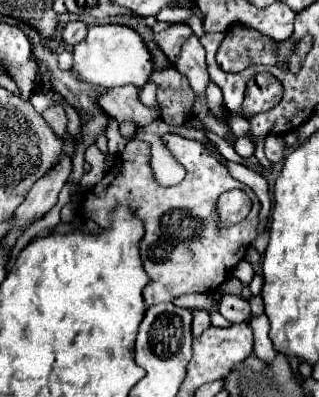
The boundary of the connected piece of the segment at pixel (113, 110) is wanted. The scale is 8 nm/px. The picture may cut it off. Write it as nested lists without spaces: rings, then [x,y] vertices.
[[[134,85],[106,89],[98,97],[98,103],[108,115],[112,115],[120,123],[134,121],[138,127],[144,127],[154,121],[156,109],[142,105],[142,101],[138,99],[138,89]]]

